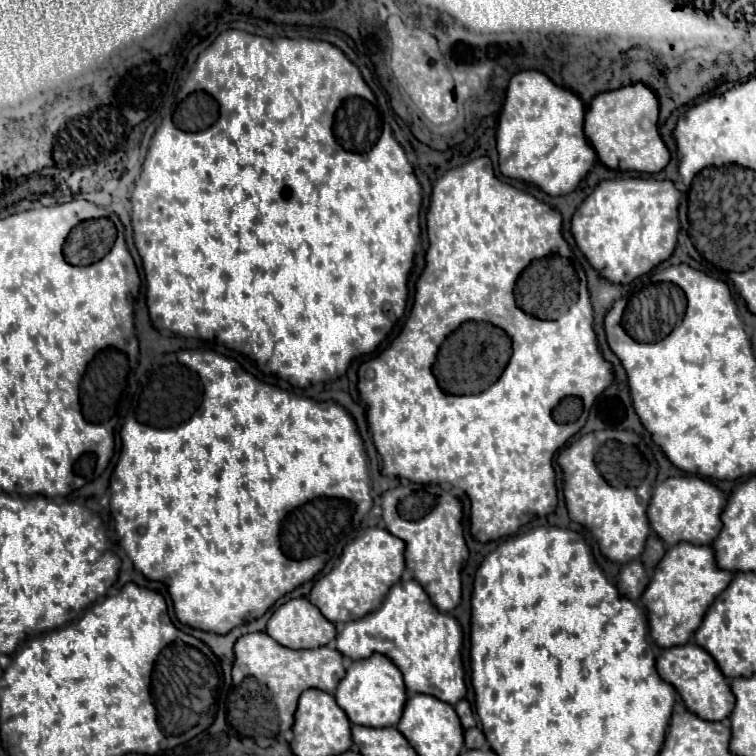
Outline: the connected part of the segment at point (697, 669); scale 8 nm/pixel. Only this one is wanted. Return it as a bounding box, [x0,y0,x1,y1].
[656,644,736,720]

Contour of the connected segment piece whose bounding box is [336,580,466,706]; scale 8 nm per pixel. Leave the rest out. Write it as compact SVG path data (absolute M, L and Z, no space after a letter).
M402 580L402 582L394 584L390 588L388 596L384 598L382 606L376 612L360 618L360 620L346 622L344 630L336 636L336 650L340 650L344 656L348 656L352 660L368 658L374 652L388 656L400 668L404 682L406 682L406 688L410 692L432 694L432 696L436 696L436 698L440 698L452 706L458 700L462 700L466 694L464 662L462 662L462 628L454 616L440 612L432 604L428 594L424 592L424 588L416 580Z

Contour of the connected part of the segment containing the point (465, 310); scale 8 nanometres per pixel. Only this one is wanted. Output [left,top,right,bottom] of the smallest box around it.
[358,156,614,542]

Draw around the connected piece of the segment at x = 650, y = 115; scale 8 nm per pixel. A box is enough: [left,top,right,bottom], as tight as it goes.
[586,82,670,172]

